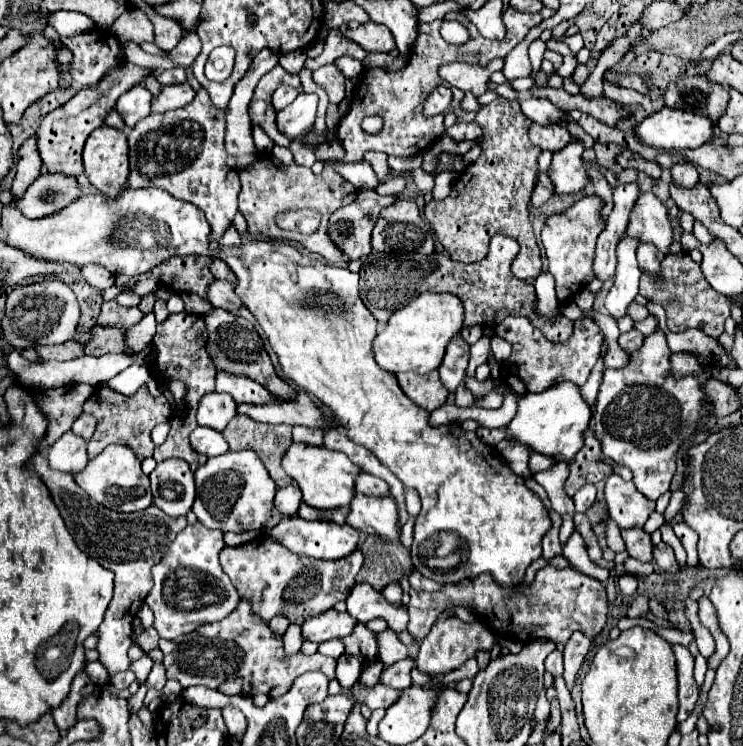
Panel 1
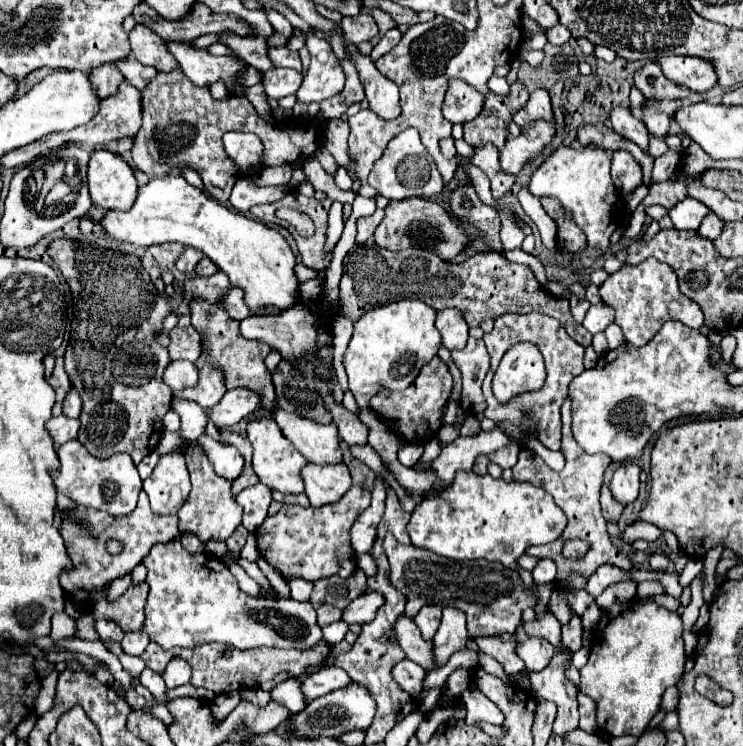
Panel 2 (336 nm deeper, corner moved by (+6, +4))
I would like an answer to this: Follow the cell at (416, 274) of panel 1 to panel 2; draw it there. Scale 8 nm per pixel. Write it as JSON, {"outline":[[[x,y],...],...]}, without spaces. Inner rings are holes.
{"outline":[[[369,244],[353,246],[343,260],[343,278],[339,284],[341,290],[341,306],[343,316],[349,320],[357,320],[365,312],[397,302],[403,298],[417,298],[429,304],[435,310],[443,310],[455,306],[463,312],[469,328],[479,326],[485,318],[499,318],[507,312],[541,312],[559,320],[569,336],[581,346],[591,346],[591,334],[573,320],[569,310],[569,300],[551,296],[541,284],[535,280],[533,270],[529,266],[513,264],[503,254],[487,252],[469,258],[465,264],[451,264],[441,260],[437,254],[423,248],[407,248],[401,252],[387,252],[381,248],[373,248]]]}

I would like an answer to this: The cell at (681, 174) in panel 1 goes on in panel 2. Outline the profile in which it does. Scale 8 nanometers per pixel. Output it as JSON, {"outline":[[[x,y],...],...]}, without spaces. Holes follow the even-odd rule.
{"outline":[[[645,100],[645,108],[643,110],[643,122],[647,126],[647,130],[659,138],[663,138],[669,132],[669,124],[671,118],[659,108],[657,100]]]}

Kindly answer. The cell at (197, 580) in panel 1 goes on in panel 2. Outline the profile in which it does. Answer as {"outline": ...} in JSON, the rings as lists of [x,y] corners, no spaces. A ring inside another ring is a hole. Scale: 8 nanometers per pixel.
{"outline":[[[179,540],[157,544],[151,548],[149,556],[145,556],[143,564],[147,566],[147,584],[149,584],[149,596],[145,606],[145,632],[149,634],[151,642],[157,642],[163,650],[169,650],[173,646],[181,648],[195,648],[205,642],[225,642],[239,650],[257,648],[257,646],[273,646],[273,648],[313,648],[313,644],[319,644],[323,640],[321,626],[317,624],[317,614],[309,602],[297,602],[297,600],[267,600],[267,598],[253,598],[239,590],[237,580],[233,580],[233,574],[219,562],[219,572],[209,570],[205,564],[199,566],[199,558],[191,556],[183,550]]]}

